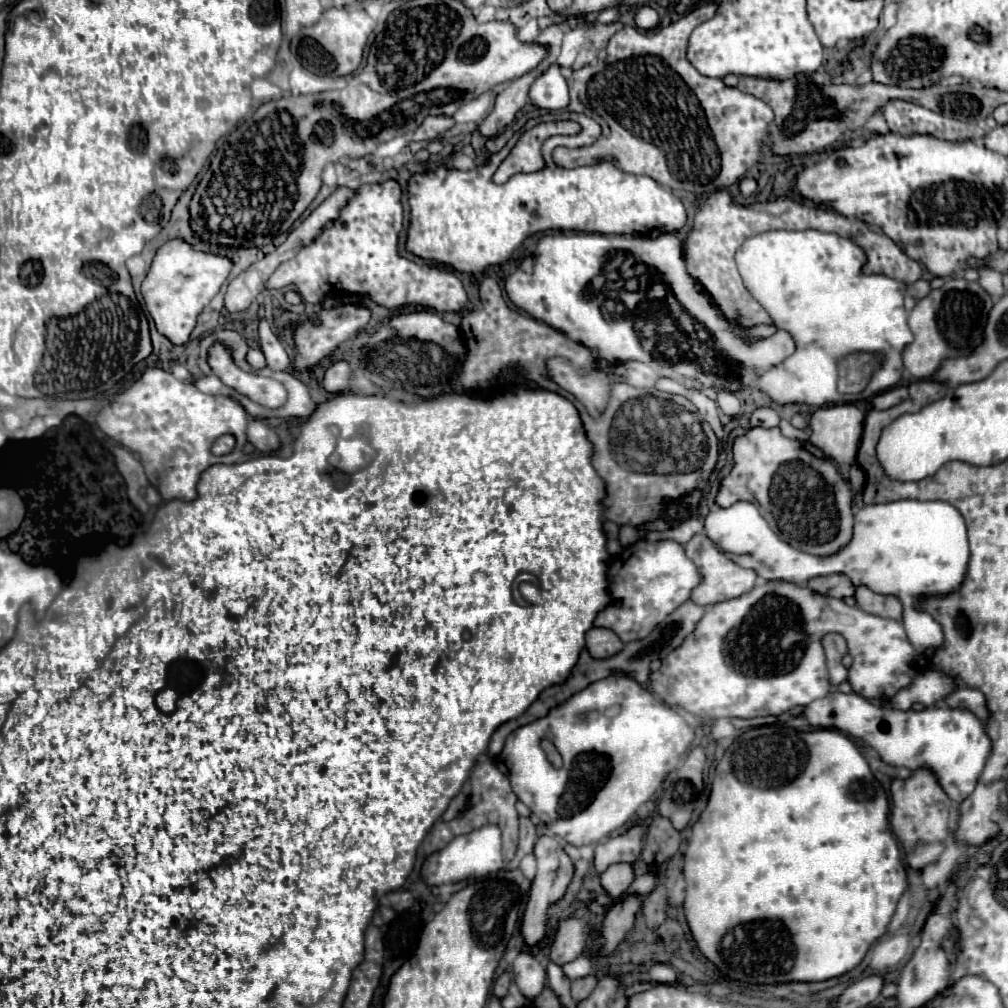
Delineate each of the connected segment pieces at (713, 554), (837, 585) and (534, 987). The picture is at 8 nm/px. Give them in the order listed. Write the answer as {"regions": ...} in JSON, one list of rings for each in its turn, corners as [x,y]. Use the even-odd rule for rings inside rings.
{"regions":[[[[695,534],[687,544],[685,544],[685,552],[687,556],[695,562],[695,566],[701,572],[701,582],[699,586],[691,592],[691,600],[699,606],[709,606],[709,604],[719,604],[725,600],[733,600],[739,598],[741,594],[749,592],[755,586],[757,574],[755,570],[749,568],[741,568],[737,566],[729,556],[725,556],[725,552],[717,550],[715,544],[705,536],[705,534]]],[[[829,574],[829,576],[817,576],[807,582],[807,586],[819,594],[827,594],[833,598],[845,598],[855,594],[855,586],[851,578],[845,574]]],[[[521,952],[513,962],[515,984],[525,998],[537,996],[545,988],[545,968],[527,952]]]]}

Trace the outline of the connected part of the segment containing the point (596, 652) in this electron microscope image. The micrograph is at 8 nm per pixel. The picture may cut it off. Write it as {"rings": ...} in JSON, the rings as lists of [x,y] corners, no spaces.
{"rings":[[[591,628],[587,632],[587,652],[593,658],[599,658],[599,660],[601,658],[611,658],[621,648],[623,648],[623,644],[619,642],[619,638],[607,628]]]}

